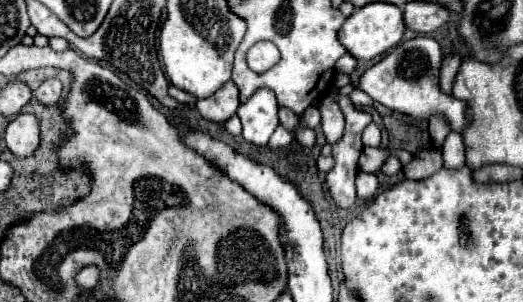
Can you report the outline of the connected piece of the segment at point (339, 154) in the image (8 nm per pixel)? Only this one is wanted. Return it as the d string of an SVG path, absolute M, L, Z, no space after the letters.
M334 96L334 100L340 104L340 108L342 108L342 112L344 112L344 116L346 116L346 132L344 132L342 140L338 140L338 142L332 146L332 156L334 156L336 164L334 164L334 168L326 174L326 186L328 186L328 192L330 192L332 202L334 202L338 208L348 210L348 208L356 202L356 184L354 184L354 182L356 182L356 176L358 176L358 172L360 172L360 168L358 168L358 158L360 158L360 154L362 154L362 148L364 148L364 144L362 144L362 132L364 132L364 128L372 122L372 116L370 116L368 112L362 112L362 110L354 108L352 102L348 100L348 96Z

